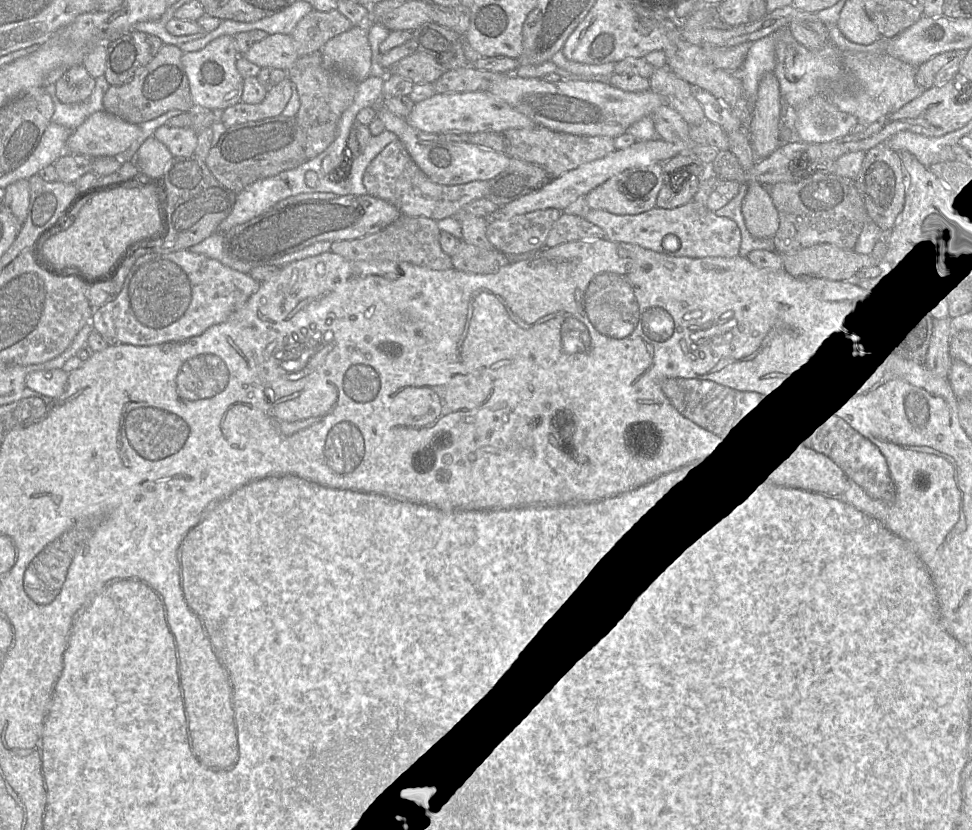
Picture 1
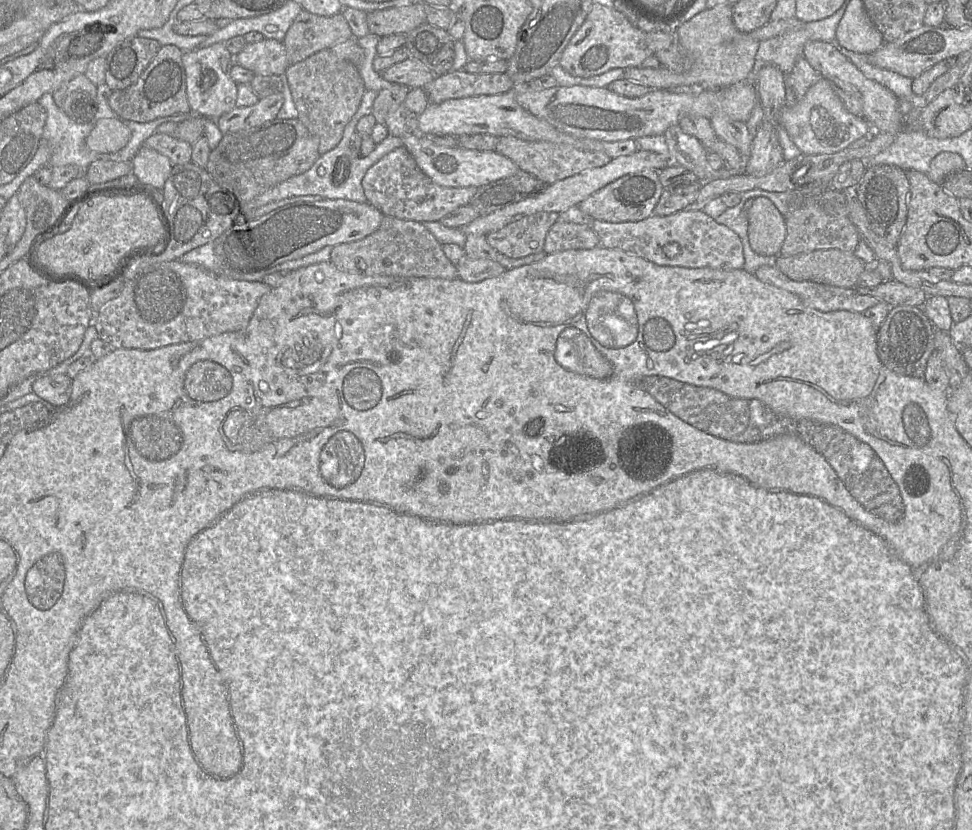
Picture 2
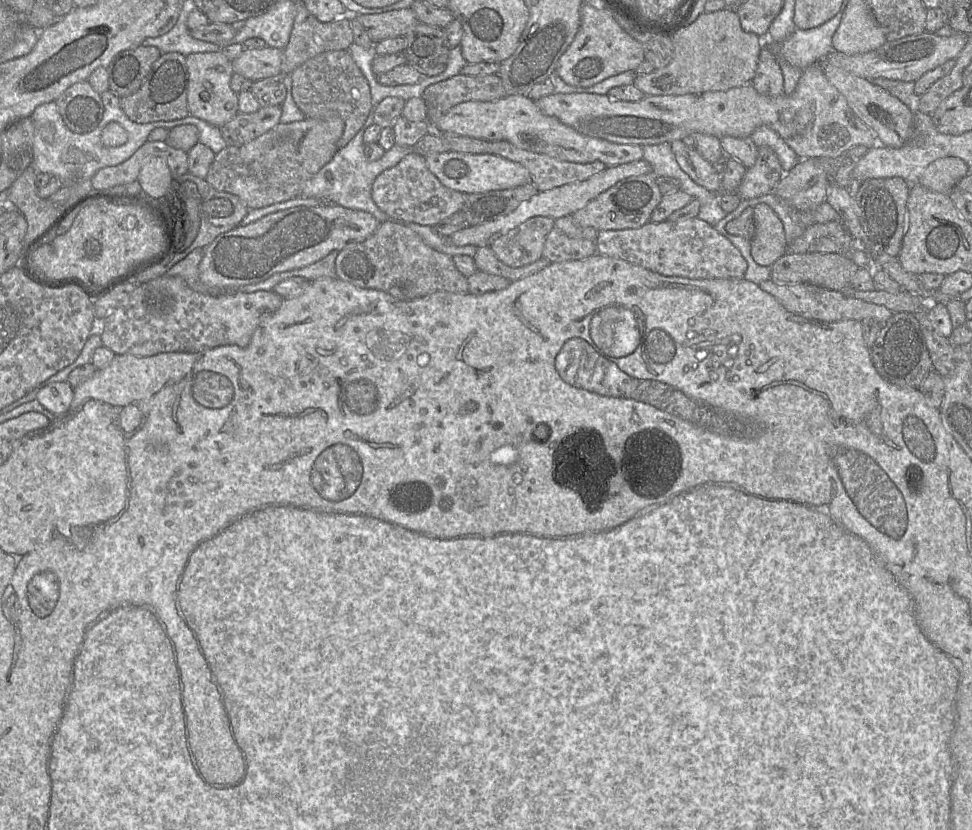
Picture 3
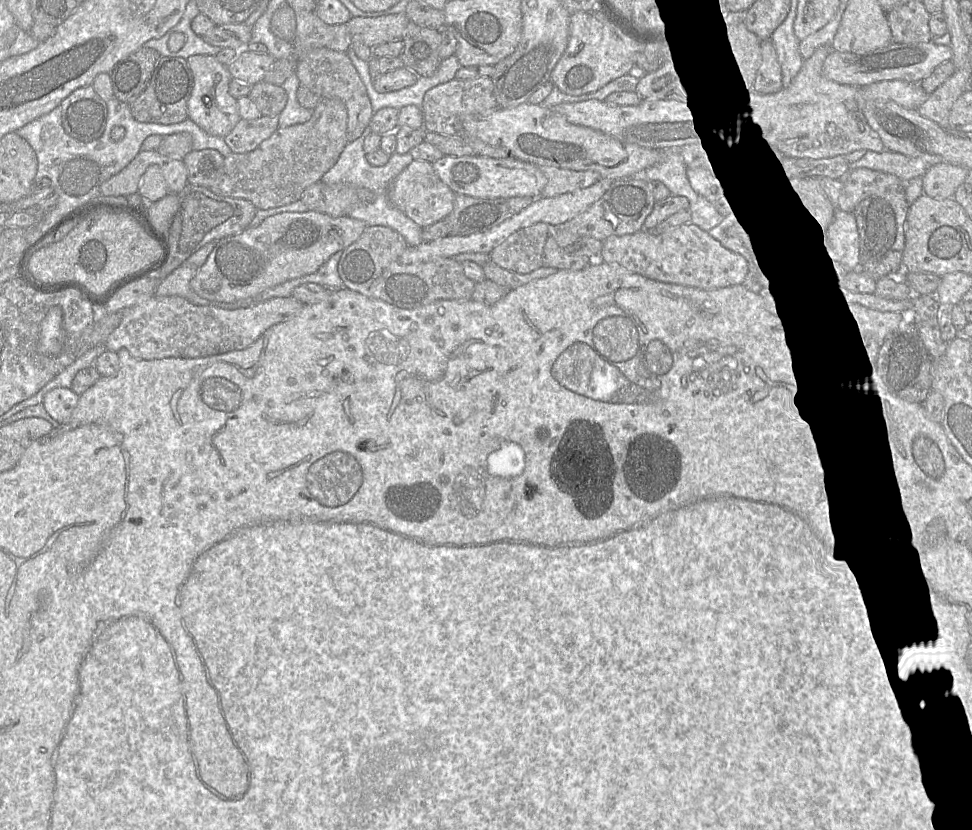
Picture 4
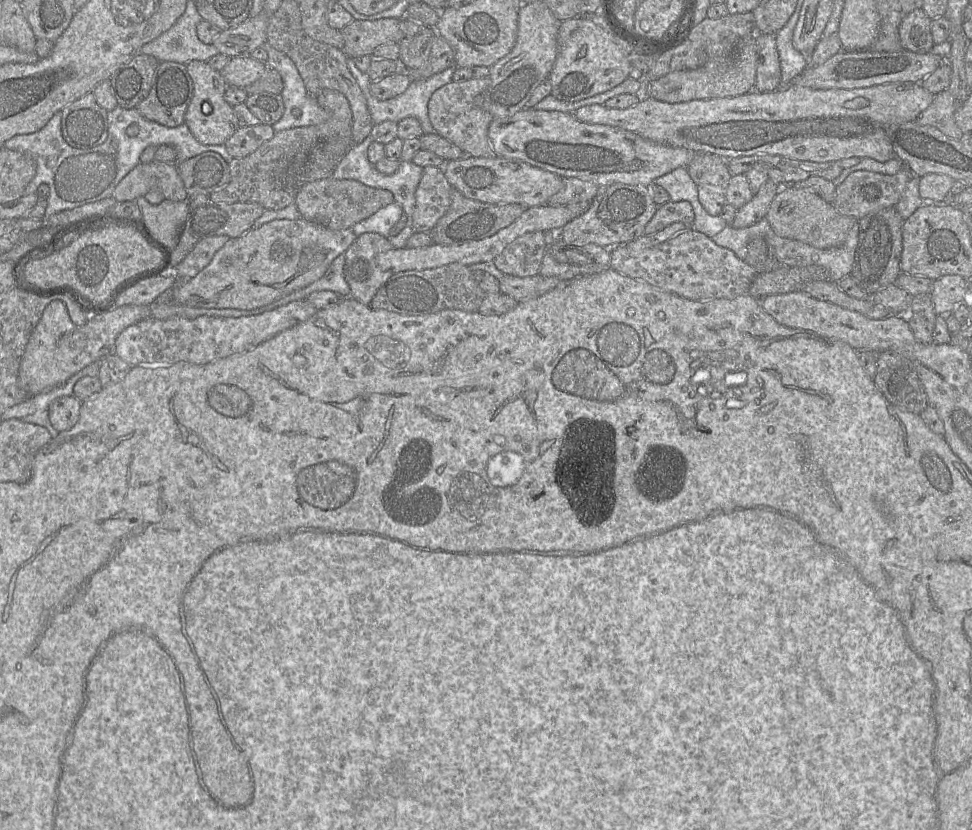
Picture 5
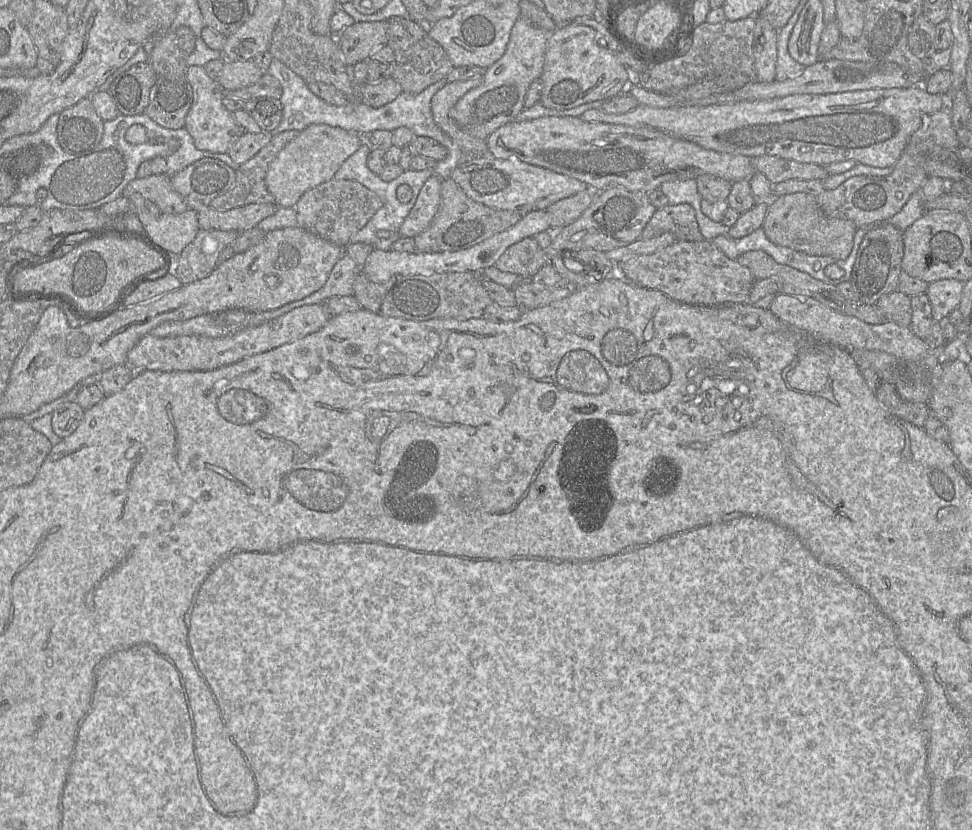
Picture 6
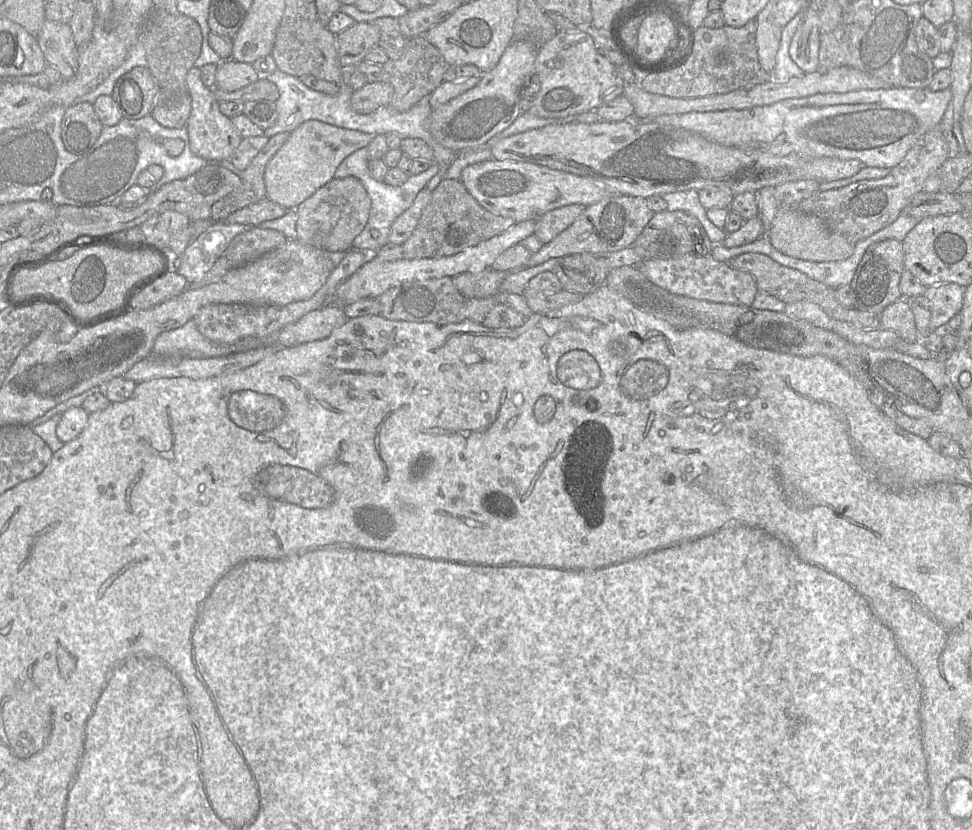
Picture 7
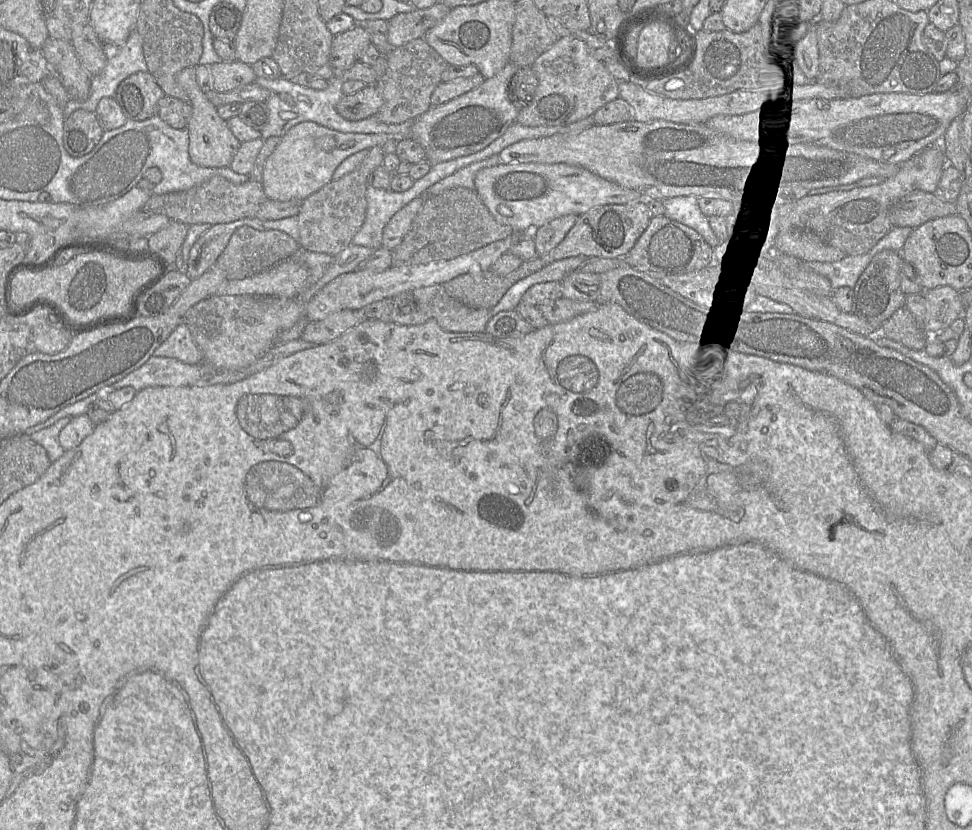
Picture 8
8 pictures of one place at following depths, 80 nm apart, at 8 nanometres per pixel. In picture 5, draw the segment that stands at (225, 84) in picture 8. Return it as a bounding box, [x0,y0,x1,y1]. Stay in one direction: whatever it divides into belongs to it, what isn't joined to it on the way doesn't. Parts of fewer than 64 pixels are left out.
[220,56,266,88]

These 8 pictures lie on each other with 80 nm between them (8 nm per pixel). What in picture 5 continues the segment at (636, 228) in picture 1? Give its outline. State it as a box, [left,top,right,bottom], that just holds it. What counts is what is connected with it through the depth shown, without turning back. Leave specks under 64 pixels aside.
[610,227,758,300]

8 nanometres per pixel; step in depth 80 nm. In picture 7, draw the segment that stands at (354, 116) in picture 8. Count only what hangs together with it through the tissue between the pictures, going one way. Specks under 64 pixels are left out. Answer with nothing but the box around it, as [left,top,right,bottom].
[351,82,393,114]

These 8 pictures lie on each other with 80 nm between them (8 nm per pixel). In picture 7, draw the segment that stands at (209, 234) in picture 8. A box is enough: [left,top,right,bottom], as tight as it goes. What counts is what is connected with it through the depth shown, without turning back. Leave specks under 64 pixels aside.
[170,223,254,285]

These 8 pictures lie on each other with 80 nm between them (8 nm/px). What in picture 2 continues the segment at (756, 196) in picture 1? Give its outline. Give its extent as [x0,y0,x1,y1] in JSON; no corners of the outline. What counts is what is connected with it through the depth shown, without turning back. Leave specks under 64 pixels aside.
[747,196,786,257]

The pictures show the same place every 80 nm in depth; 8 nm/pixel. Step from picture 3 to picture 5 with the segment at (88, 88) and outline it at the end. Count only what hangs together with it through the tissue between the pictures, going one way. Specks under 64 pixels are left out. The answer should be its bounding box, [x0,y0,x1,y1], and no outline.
[61,92,108,149]

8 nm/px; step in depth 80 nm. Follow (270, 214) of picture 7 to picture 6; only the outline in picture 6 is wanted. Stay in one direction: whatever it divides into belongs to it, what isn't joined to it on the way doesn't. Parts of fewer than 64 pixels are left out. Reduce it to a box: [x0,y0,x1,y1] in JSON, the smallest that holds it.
[197,203,278,232]

